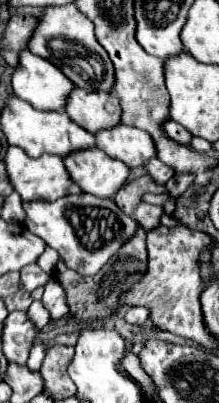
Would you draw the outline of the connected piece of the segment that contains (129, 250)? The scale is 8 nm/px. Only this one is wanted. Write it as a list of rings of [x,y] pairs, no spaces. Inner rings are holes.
[[[138,228],[138,234],[134,234],[134,238],[126,242],[126,246],[122,246],[122,250],[94,278],[82,278],[80,274],[74,274],[74,270],[62,266],[62,262],[58,262],[56,266],[56,278],[58,282],[62,282],[62,286],[66,286],[70,314],[82,322],[88,322],[108,318],[116,308],[120,308],[118,296],[128,288],[132,288],[132,284],[136,284],[144,276],[146,266],[148,266],[146,230]]]

